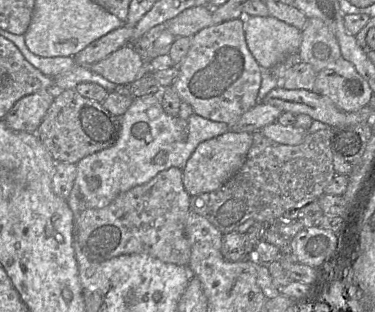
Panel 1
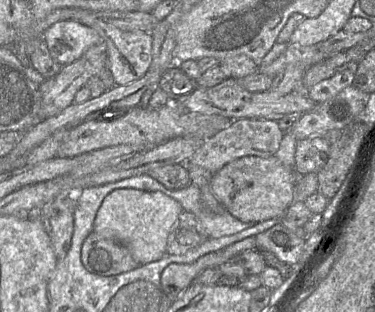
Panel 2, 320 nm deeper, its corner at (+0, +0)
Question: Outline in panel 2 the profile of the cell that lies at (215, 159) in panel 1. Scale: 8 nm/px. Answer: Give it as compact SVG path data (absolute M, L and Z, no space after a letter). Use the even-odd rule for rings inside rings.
M275 155L268 158L245 156L233 160L213 174L209 188L225 209L239 221L259 223L284 217L294 202L297 181L295 169L284 165Z

